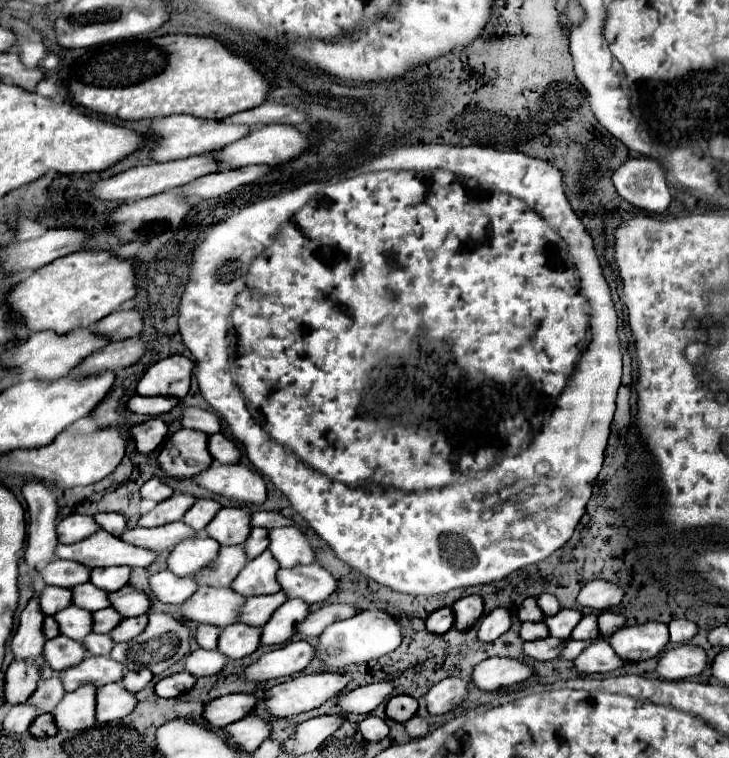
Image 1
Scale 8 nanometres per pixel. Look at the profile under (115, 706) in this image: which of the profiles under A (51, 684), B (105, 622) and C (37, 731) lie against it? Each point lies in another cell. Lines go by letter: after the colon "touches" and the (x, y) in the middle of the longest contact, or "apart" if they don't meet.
A: apart
B: apart
C: apart

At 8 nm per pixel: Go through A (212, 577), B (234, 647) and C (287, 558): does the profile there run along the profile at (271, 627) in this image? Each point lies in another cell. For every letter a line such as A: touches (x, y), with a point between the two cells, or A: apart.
A: apart
B: touches (260, 636)
C: apart

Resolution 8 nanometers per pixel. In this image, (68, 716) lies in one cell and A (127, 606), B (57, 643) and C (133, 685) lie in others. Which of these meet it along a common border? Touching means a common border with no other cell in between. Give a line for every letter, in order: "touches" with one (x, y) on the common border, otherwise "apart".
A: apart
B: apart
C: apart

